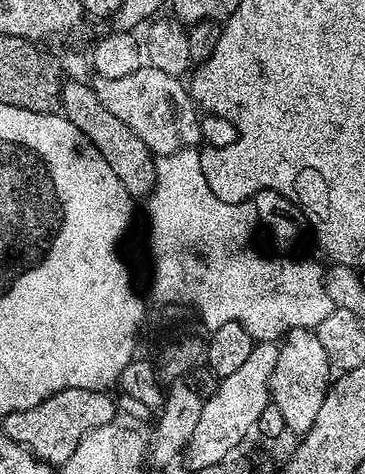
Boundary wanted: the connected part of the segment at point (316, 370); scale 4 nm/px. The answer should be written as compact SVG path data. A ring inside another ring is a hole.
M291 329L279 342L277 363L269 379L271 404L282 411L284 428L289 434L303 435L314 427L314 419L318 419L318 410L322 408L322 399L326 399L326 391L330 384L330 366L326 351L322 351L322 343L311 329Z

